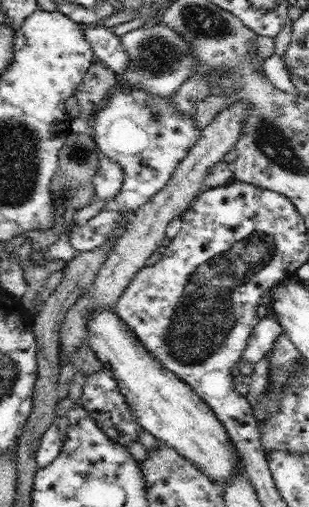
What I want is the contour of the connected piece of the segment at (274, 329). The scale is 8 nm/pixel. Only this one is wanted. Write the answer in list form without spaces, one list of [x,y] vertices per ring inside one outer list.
[[[273,314],[266,315],[252,329],[252,335],[248,339],[248,345],[244,349],[244,355],[242,355],[240,362],[242,360],[248,363],[260,361],[268,351],[273,349],[276,339],[282,334],[282,327],[280,327],[278,318]]]

